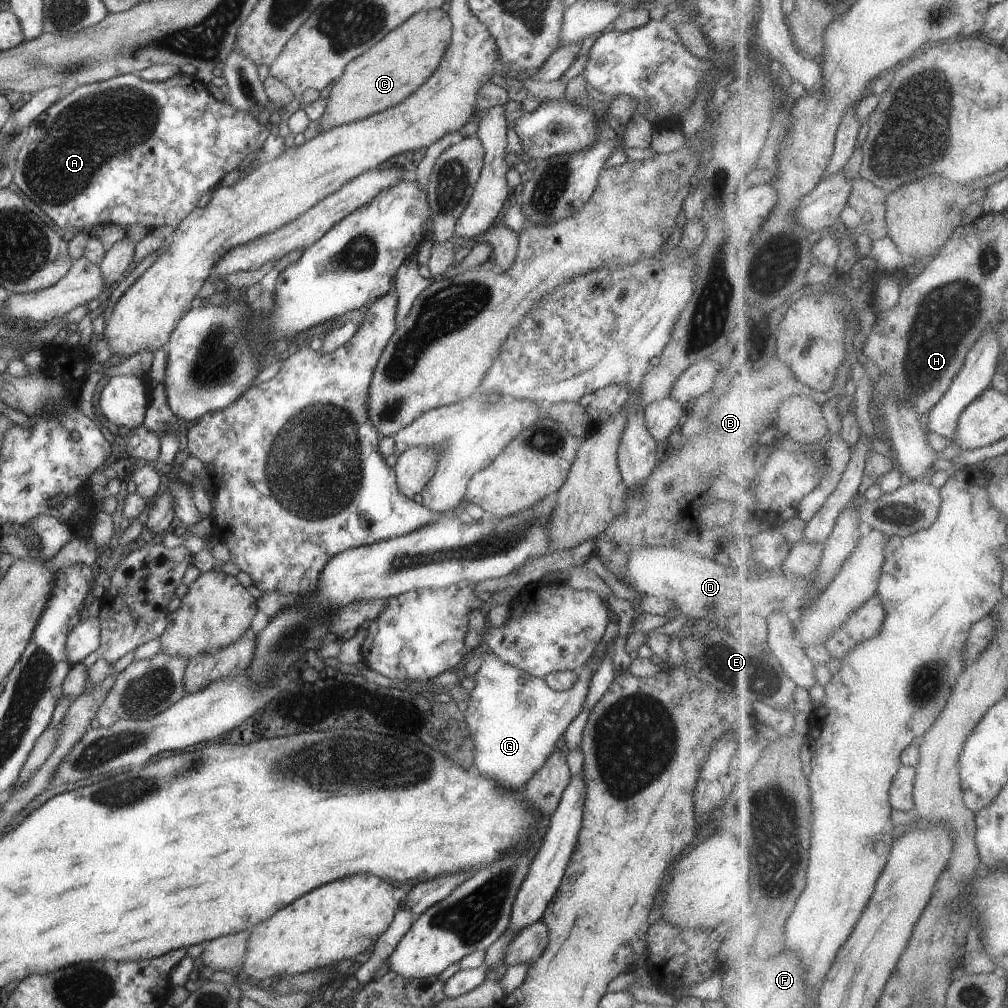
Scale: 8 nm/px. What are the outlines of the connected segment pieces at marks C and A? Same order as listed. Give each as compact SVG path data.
M445 8L420 11L391 30L363 55L351 60L330 88L325 113L318 120L322 132L400 104L434 74L450 44L452 29Z
M180 72L168 80L157 83L145 81L132 73L126 73L110 77L105 81L80 85L42 112L28 127L22 148L18 151L18 156L16 156L12 180L62 230L74 230L74 228L77 228L78 231L81 230L88 233L89 230L98 225L112 223L124 225L127 230L132 224L146 226L149 230L158 227L174 228L197 207L198 201L203 194L219 186L226 174L236 170L248 156L252 156L252 154L262 155L266 138L270 134L270 129L259 119L257 112L238 110L234 105L226 101L217 102L206 88L206 85L195 75L187 75Z

